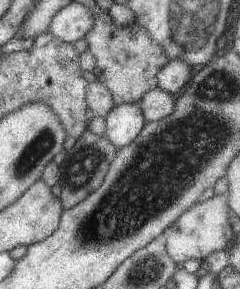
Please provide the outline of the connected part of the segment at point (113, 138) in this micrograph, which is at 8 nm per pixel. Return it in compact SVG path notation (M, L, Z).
M137 103L115 105L104 117L104 137L115 149L128 145L146 123Z

